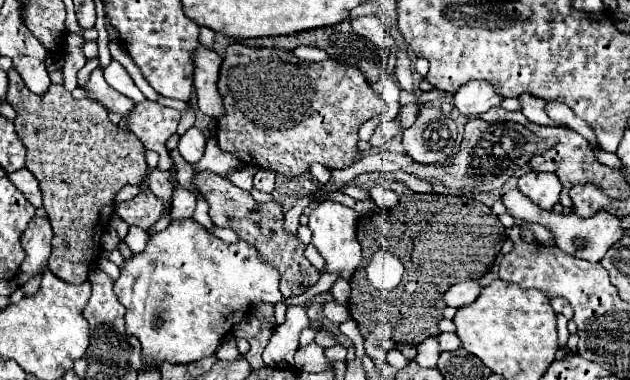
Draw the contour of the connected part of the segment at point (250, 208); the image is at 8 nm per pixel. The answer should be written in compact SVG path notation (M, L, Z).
M200 171L196 175L200 193L208 199L210 203L210 221L218 227L230 227L238 233L240 239L252 243L256 251L262 255L264 261L272 263L278 273L280 273L280 291L290 297L294 293L304 293L308 287L312 287L318 279L320 273L308 263L304 257L306 245L300 241L298 235L288 235L284 231L284 213L282 213L282 203L280 201L266 201L258 203L250 195L250 191L244 191L236 185L232 185L226 177L220 177L218 173L212 171Z

